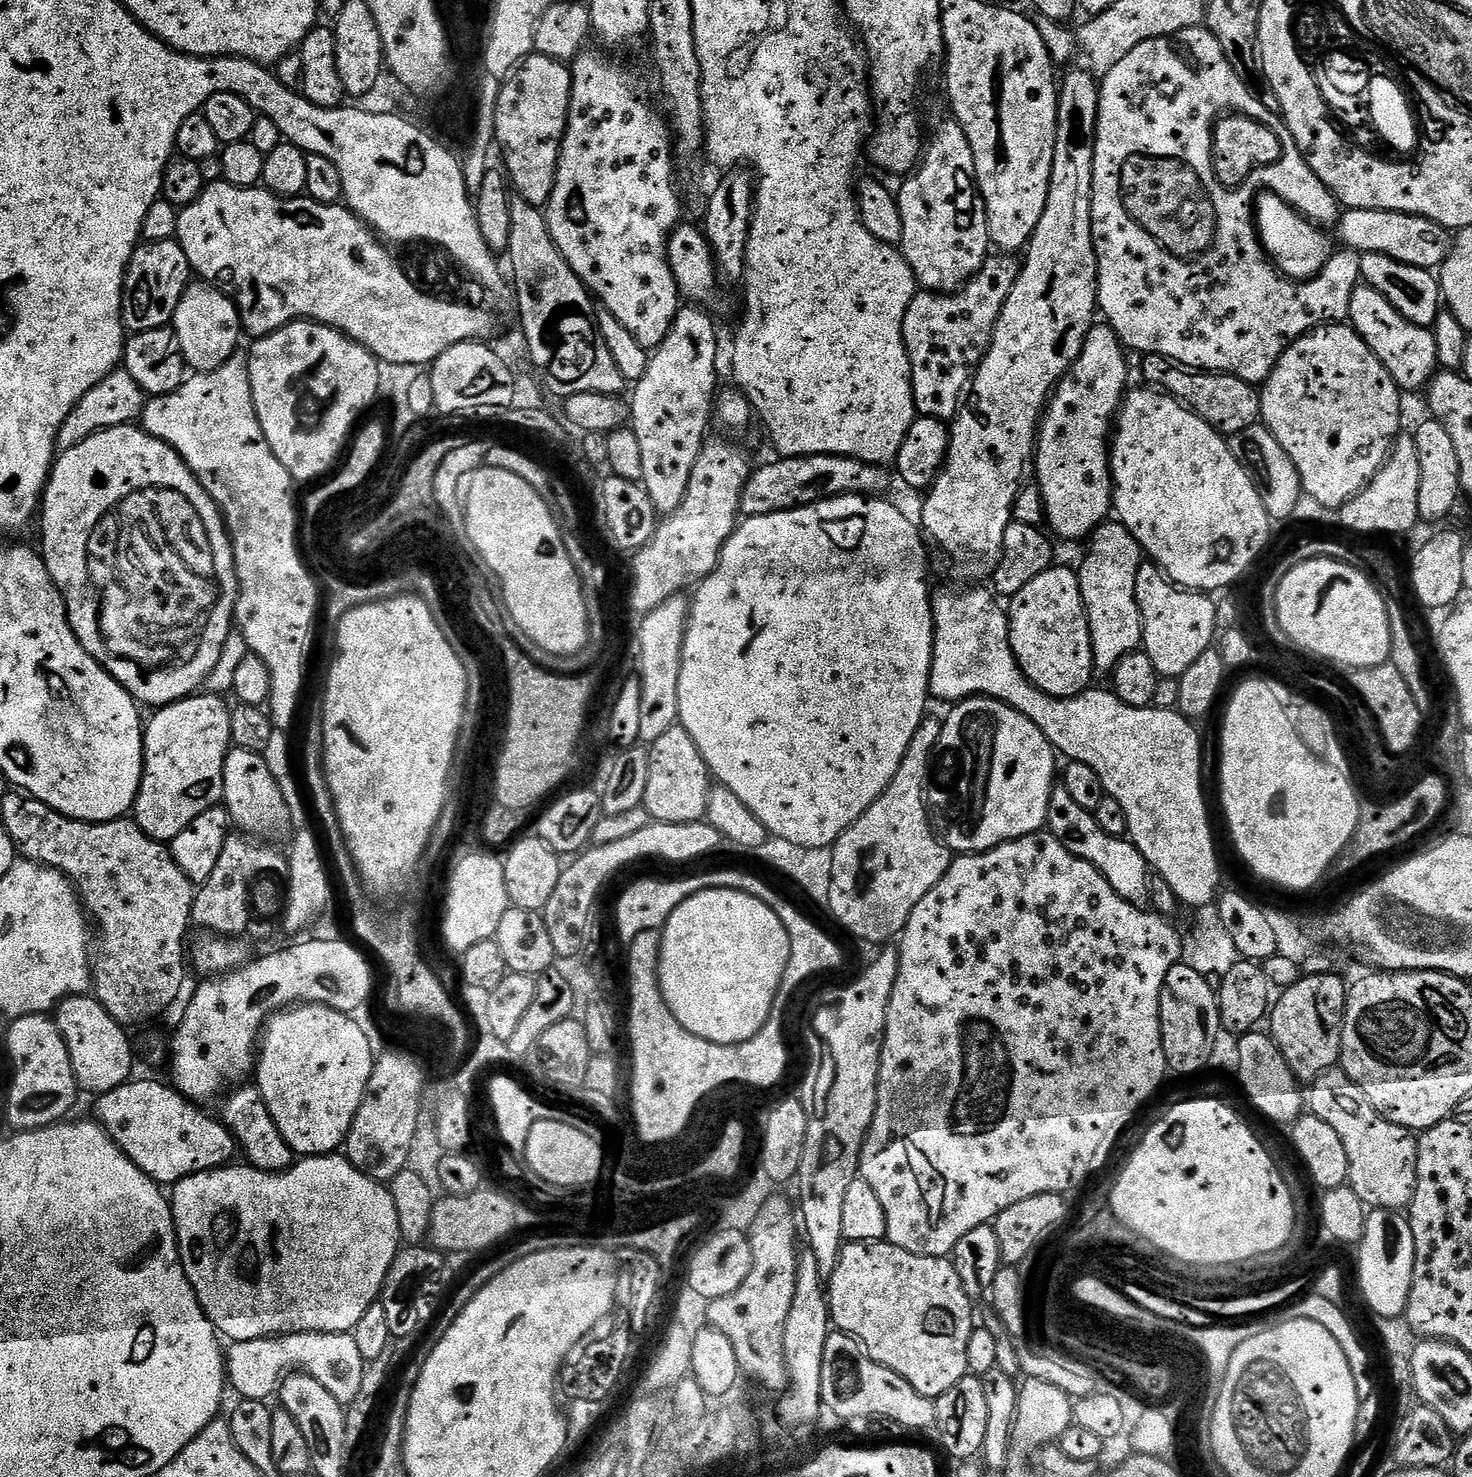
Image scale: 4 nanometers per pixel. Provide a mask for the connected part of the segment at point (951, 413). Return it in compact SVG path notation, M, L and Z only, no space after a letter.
M992 254L958 292L917 291L906 310L902 334L910 358L912 393L919 415L945 422L955 420L962 407L962 397L988 352L994 326L1019 273L1020 264L1015 255Z

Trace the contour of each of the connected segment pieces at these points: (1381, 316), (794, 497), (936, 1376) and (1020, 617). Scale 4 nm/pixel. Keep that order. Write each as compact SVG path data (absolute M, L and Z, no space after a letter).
M1361 283L1360 287L1350 294L1350 314L1347 323L1352 325L1354 331L1360 335L1362 342L1370 346L1370 350L1386 366L1390 378L1405 393L1427 389L1432 382L1432 377L1438 371L1436 359L1438 358L1438 346L1434 342L1434 334L1431 328L1423 328L1414 322L1410 322L1378 290L1370 285Z
M785 456L776 458L773 464L753 467L740 499L741 517L778 514L791 508L800 508L804 504L816 504L819 500L829 500L835 496L874 496L883 497L891 486L894 476L887 467L878 464L867 464L849 456Z
M848 1242L840 1252L834 1274L827 1277L826 1295L833 1325L854 1337L874 1362L906 1378L906 1382L910 1382L918 1394L933 1398L941 1396L950 1390L950 1386L969 1375L966 1346L974 1327L974 1300L966 1294L962 1278L958 1278L958 1270L949 1257L910 1254L910 1250L902 1250L902 1246L887 1242Z
M1047 568L1034 582L1022 586L1009 604L1008 641L1028 681L1051 696L1089 691L1094 677L1092 643L1077 569Z

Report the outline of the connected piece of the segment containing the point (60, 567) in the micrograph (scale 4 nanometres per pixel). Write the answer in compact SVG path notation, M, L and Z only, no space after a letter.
M92 440L82 442L82 446L74 446L74 450L59 453L53 463L52 475L44 487L42 511L38 516L38 524L40 520L40 528L44 531L44 565L66 602L68 621L78 642L82 642L86 654L93 656L111 674L114 682L121 684L136 699L137 704L148 710L159 710L168 704L185 700L188 696L197 695L207 685L214 666L218 666L218 658L222 658L226 638L230 638L234 630L240 583L236 573L232 537L228 535L224 514L212 495L204 489L200 479L188 469L188 464L169 444L152 446L156 448L92 448L93 446Z

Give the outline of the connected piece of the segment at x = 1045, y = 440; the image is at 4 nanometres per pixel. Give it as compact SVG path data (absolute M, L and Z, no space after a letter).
M1093 326L1088 331L1078 358L1062 377L1052 393L1040 421L1034 457L1034 484L1044 499L1047 527L1052 527L1064 540L1087 541L1092 533L1113 515L1112 461L1110 437L1128 385L1128 360L1120 340L1107 326Z

